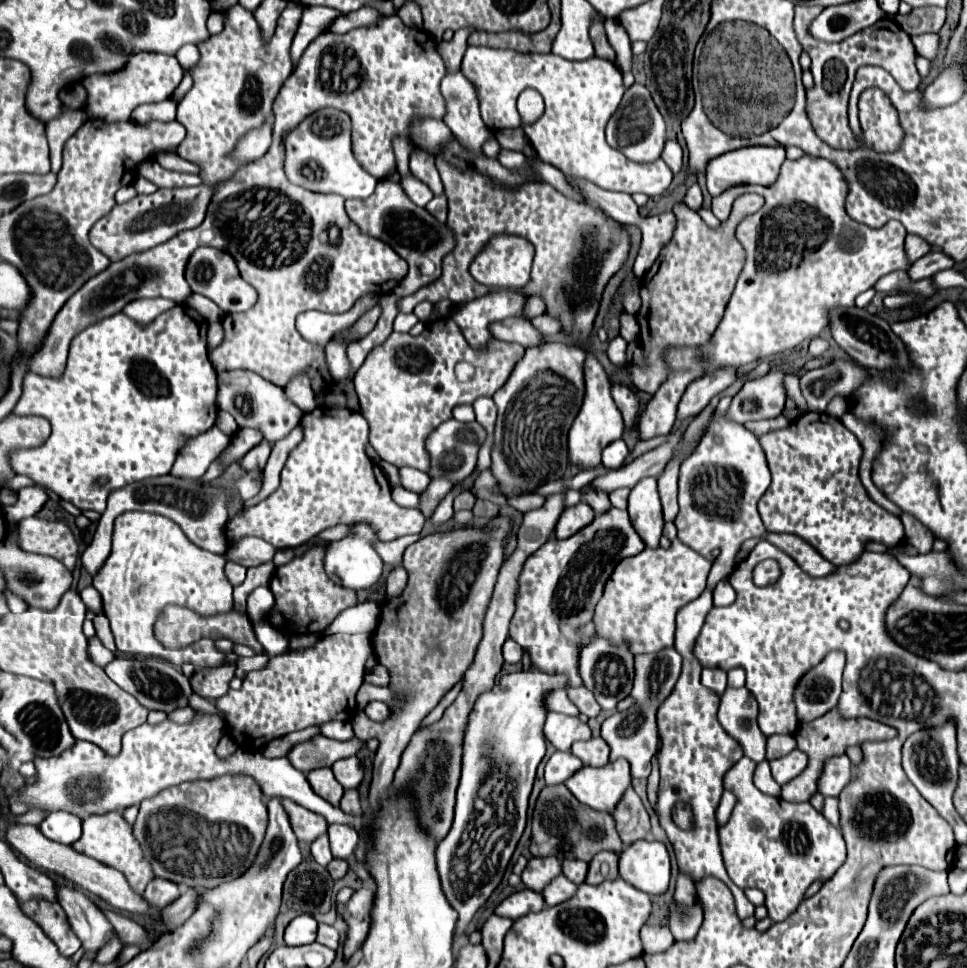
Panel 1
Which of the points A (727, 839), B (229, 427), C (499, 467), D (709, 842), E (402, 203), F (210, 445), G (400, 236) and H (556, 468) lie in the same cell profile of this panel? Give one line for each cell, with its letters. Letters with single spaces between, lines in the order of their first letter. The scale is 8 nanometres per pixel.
A
B
C H
D
E G
F

